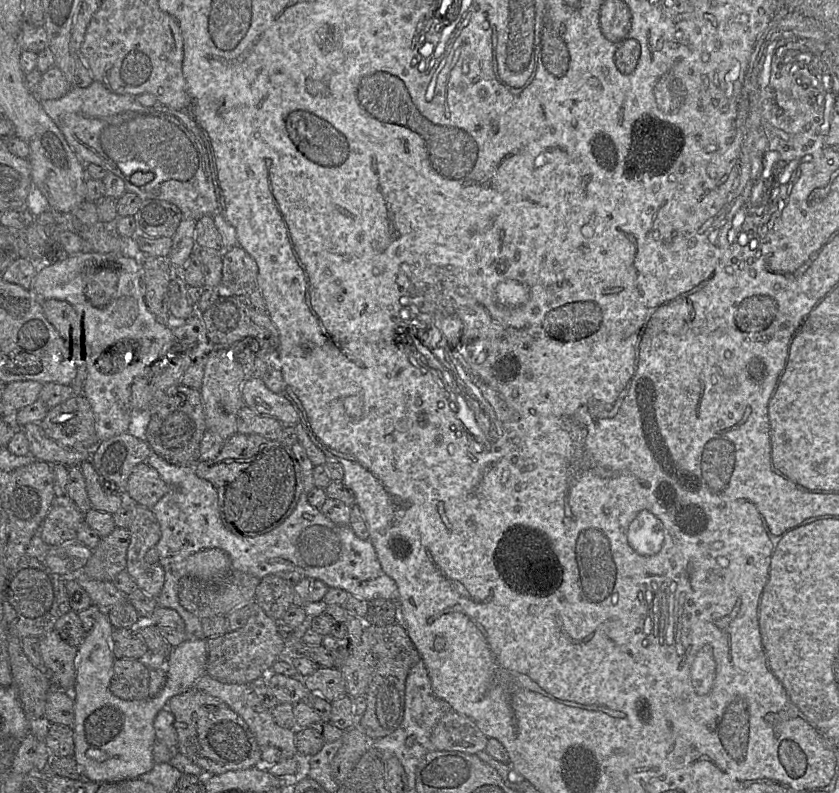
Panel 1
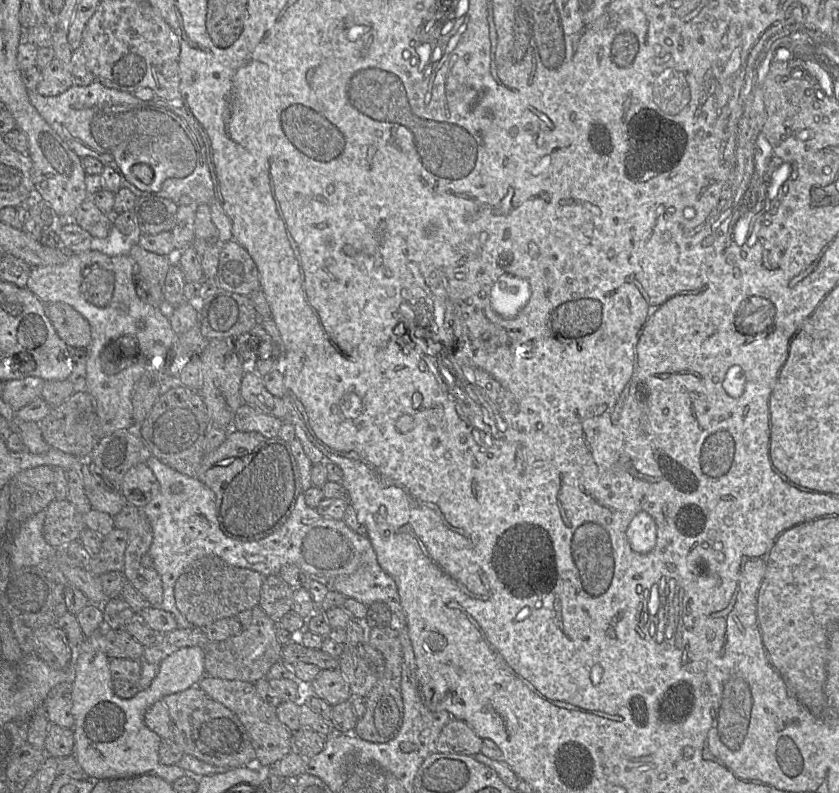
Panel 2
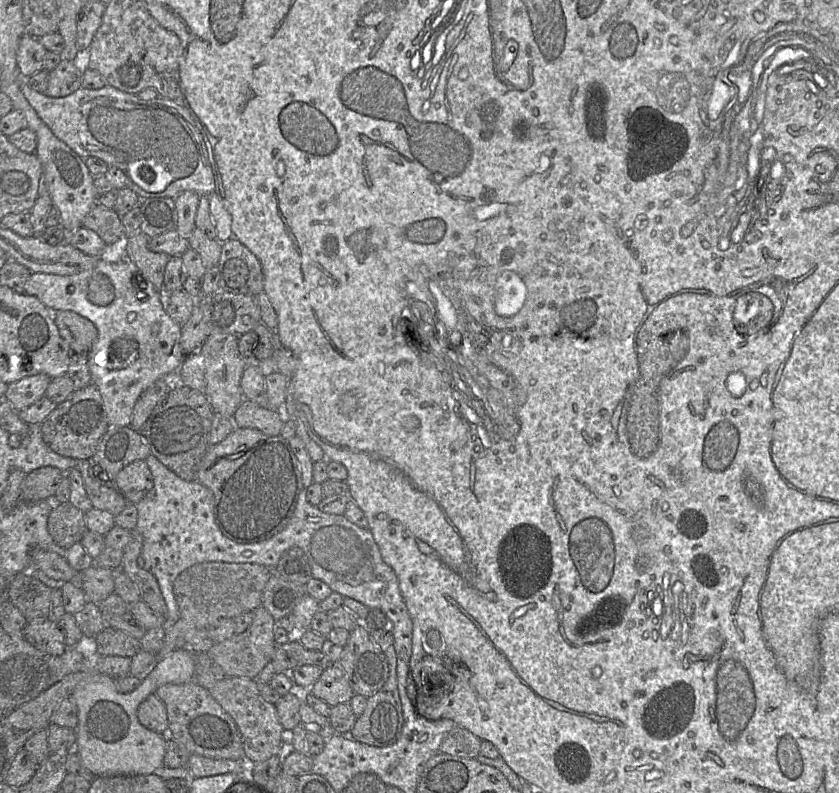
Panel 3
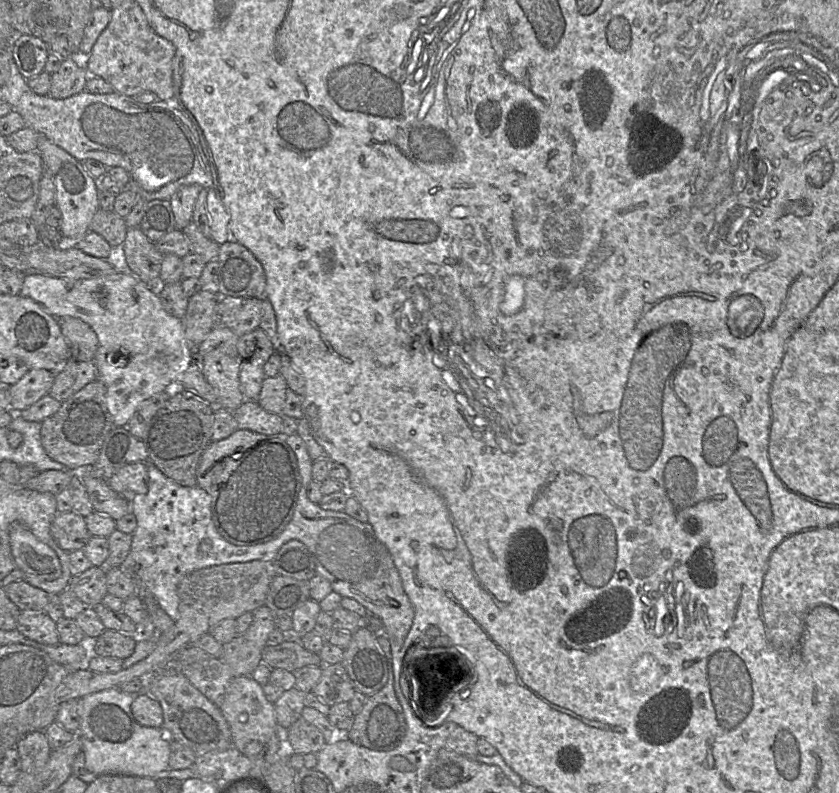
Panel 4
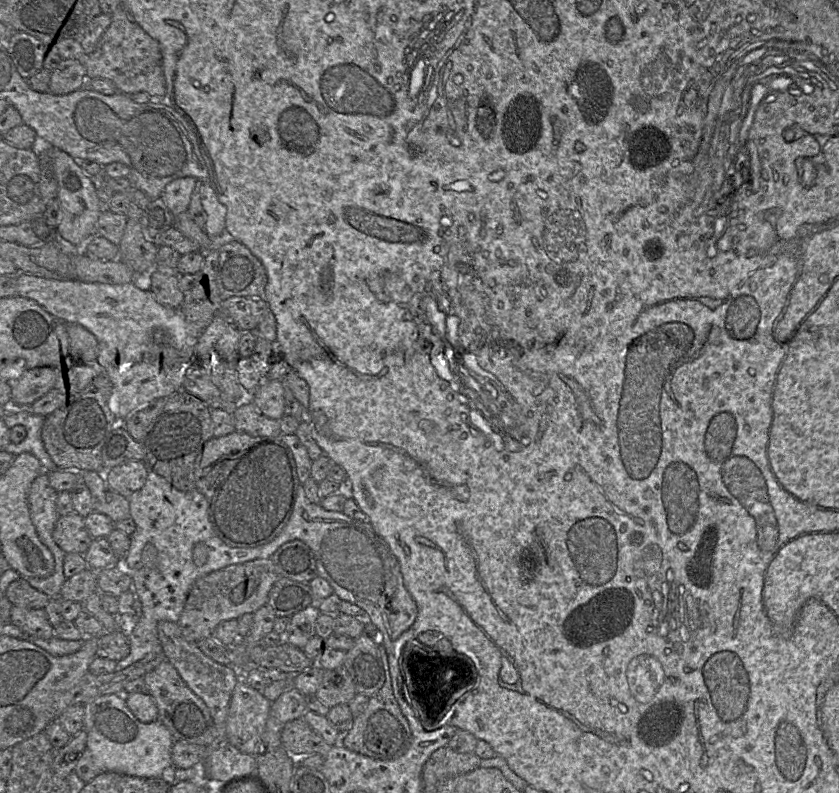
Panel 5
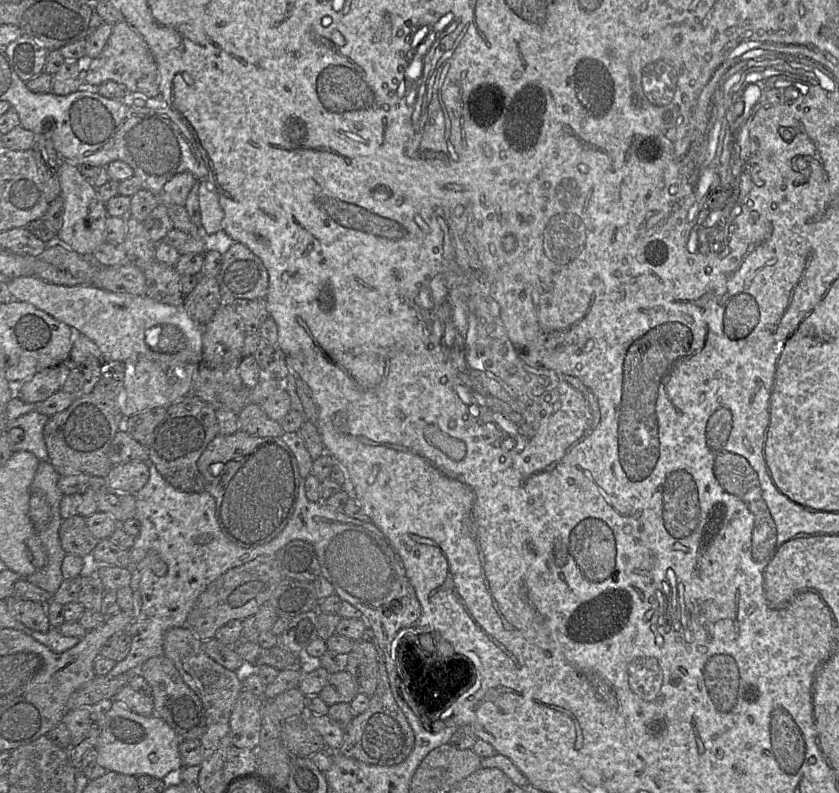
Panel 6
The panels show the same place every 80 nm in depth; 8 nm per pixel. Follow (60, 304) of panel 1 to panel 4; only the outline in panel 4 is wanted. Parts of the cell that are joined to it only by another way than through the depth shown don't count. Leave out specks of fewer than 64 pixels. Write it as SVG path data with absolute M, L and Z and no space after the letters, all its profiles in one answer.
M59 317L61 332L75 361L94 361L98 348L95 331L83 320L75 317Z

